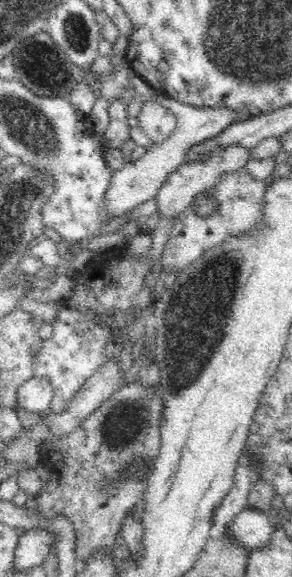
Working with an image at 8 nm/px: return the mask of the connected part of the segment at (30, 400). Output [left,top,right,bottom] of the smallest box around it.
[18,376,54,413]

